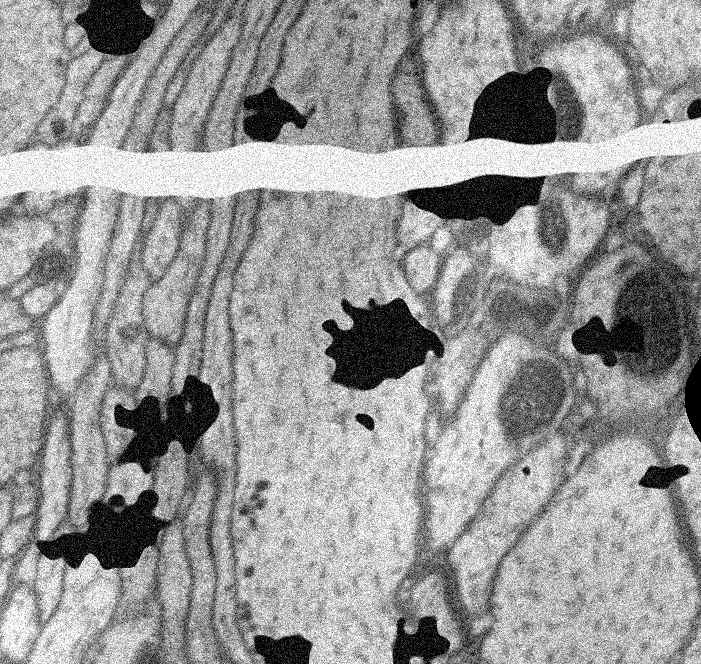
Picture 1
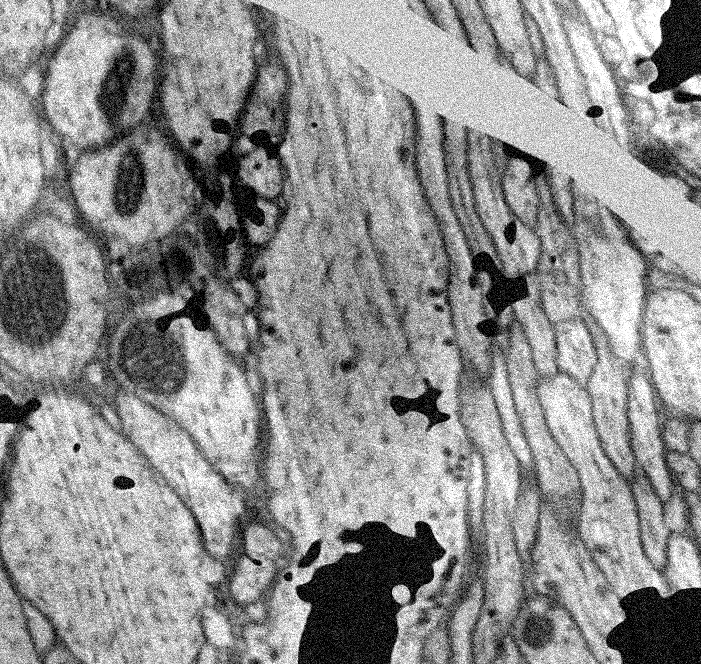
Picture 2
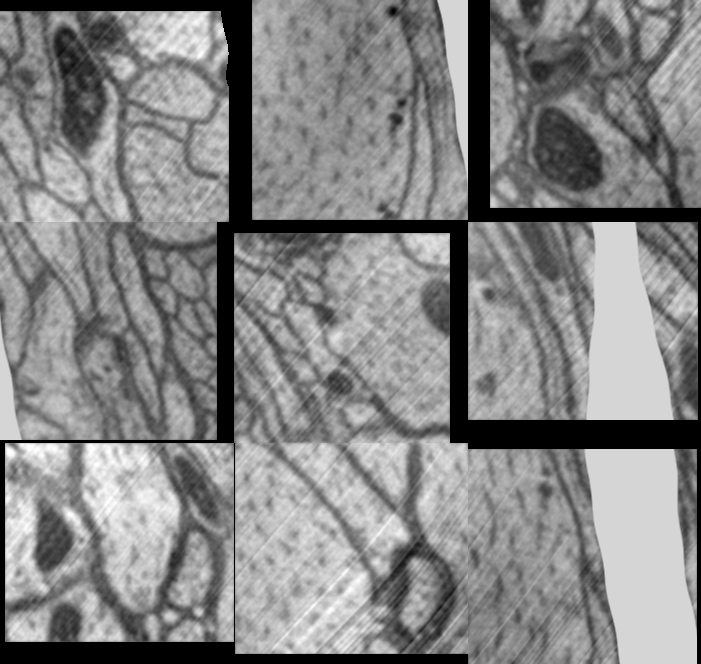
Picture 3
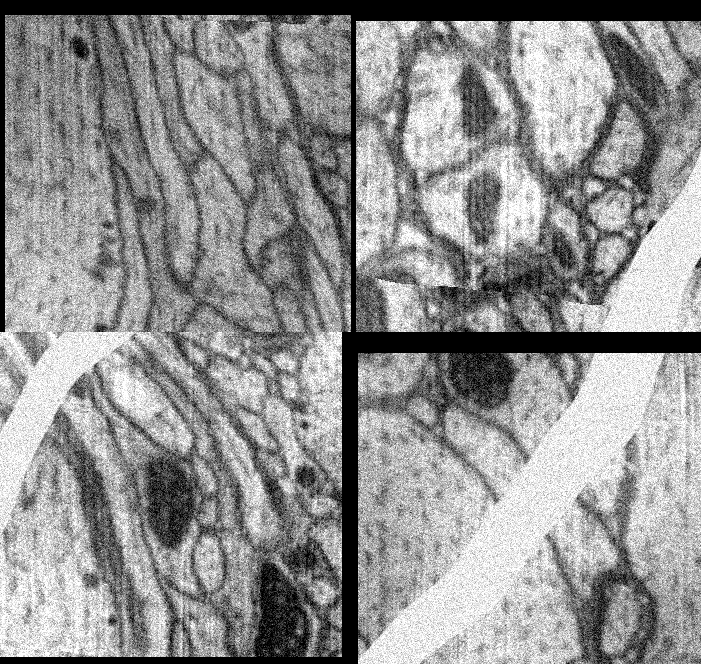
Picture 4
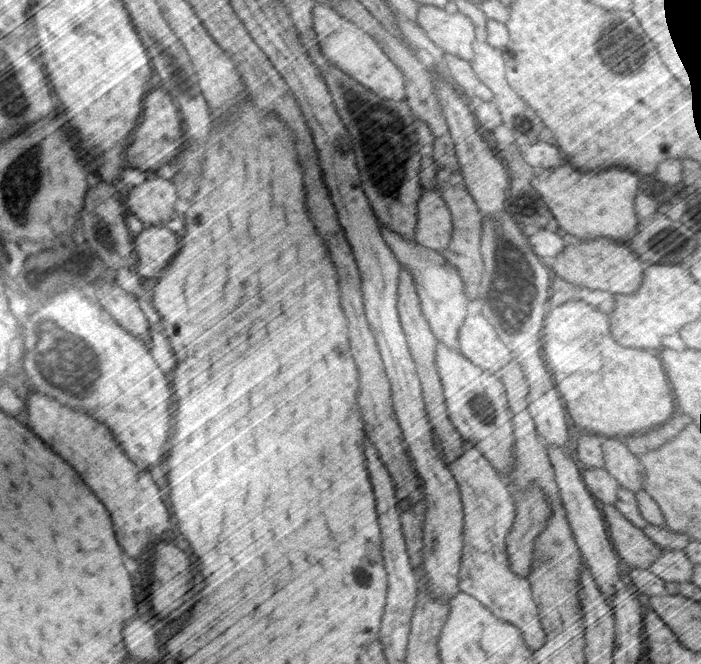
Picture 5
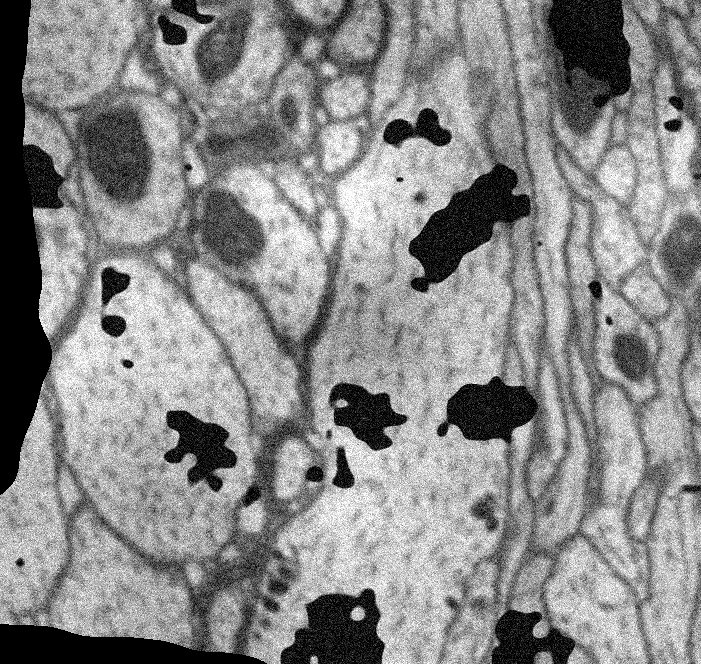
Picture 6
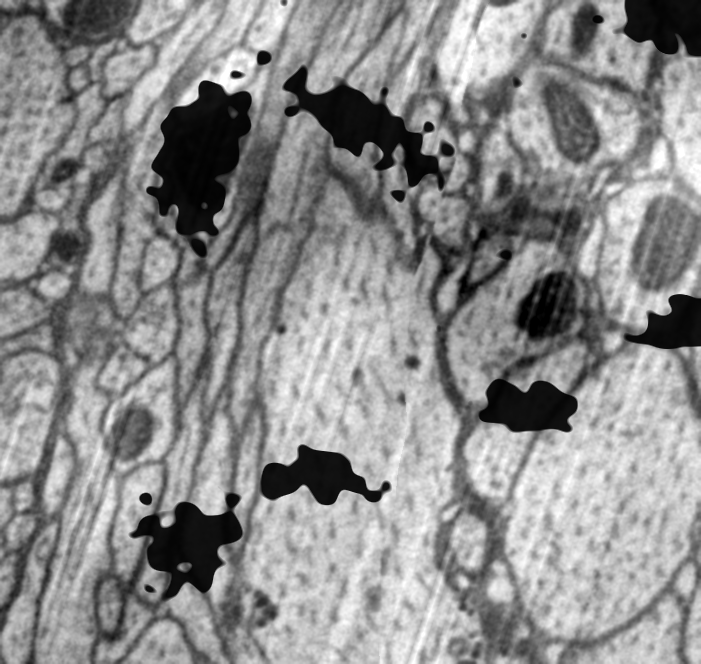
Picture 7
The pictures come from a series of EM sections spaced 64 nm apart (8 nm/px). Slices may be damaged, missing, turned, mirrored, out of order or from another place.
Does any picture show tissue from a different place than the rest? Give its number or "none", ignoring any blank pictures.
none

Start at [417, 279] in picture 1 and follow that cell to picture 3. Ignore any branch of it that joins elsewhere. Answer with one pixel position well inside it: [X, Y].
[652, 35]

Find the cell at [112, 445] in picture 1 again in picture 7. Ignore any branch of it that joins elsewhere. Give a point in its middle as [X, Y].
[124, 367]

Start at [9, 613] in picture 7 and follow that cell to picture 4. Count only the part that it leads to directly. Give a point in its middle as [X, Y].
[315, 218]

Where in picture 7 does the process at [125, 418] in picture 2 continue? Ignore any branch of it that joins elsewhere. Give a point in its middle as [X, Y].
[494, 449]

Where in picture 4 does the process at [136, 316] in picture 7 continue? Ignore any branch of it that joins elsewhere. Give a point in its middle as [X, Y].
[207, 631]

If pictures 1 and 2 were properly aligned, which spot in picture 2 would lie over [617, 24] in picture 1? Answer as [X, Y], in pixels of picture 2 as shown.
[63, 18]

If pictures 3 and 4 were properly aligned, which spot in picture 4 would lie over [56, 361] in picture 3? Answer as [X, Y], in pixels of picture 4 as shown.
[228, 262]

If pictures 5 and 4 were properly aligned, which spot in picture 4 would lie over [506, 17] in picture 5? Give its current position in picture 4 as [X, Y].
[298, 372]

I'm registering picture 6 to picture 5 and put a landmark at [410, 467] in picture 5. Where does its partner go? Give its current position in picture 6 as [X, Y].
[550, 407]

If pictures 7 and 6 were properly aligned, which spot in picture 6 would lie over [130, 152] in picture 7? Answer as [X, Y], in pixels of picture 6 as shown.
[659, 70]

